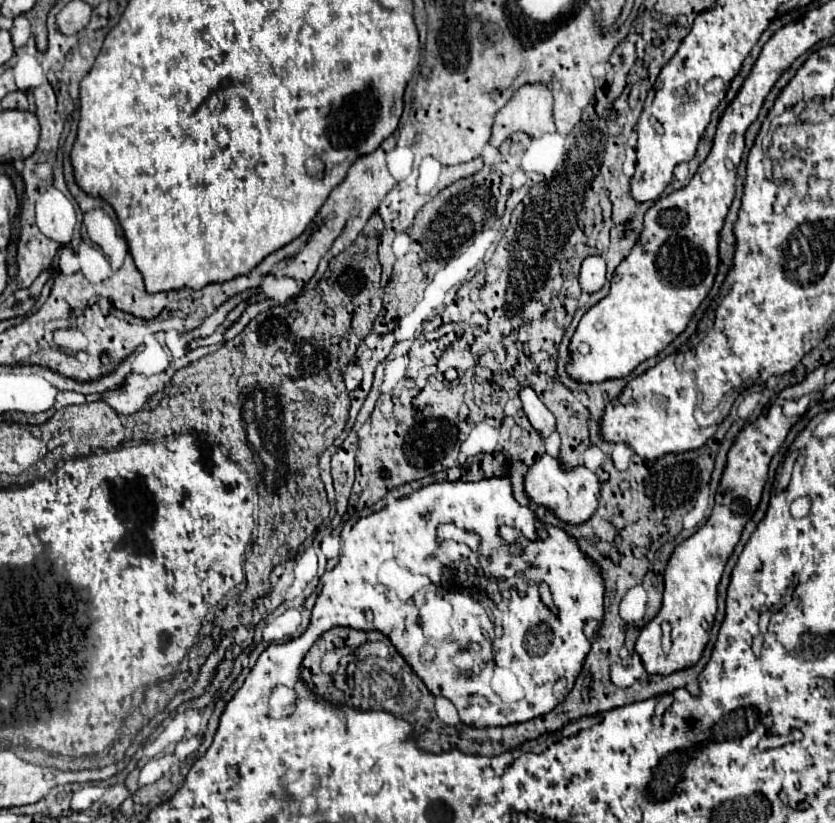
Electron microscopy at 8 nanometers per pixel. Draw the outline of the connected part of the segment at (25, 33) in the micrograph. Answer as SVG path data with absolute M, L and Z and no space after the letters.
M16 16L14 18L14 26L10 28L10 34L12 34L12 44L14 48L20 48L28 42L30 38L30 24L24 16Z

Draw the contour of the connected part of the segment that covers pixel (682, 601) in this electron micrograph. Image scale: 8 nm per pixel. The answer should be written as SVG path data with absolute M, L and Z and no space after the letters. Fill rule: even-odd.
M770 406L766 414L762 414L754 424L748 424L738 434L734 446L730 448L726 470L716 492L714 510L708 522L696 534L692 534L688 540L676 546L664 574L666 588L662 610L656 614L654 620L650 620L642 628L636 640L636 652L640 654L644 668L650 674L672 674L676 670L694 666L702 658L702 652L710 640L710 628L714 624L718 608L718 584L724 566L740 540L742 528L750 520L750 508L752 514L758 508L762 488L768 478L768 464L786 440L788 432L790 428L784 428L782 410L778 406ZM662 622L670 622L672 626L672 648L668 654L662 652Z

